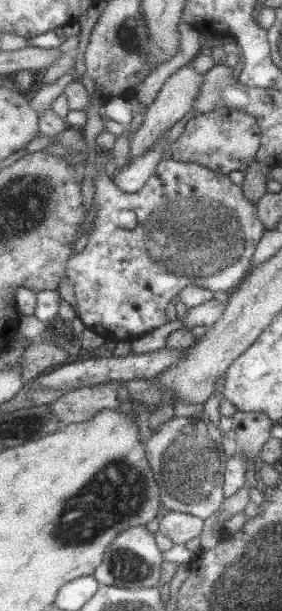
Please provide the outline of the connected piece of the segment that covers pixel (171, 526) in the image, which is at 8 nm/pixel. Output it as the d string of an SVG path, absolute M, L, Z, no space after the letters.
M173 510L159 521L158 531L174 544L185 544L194 537L201 536L203 521L203 518Z

